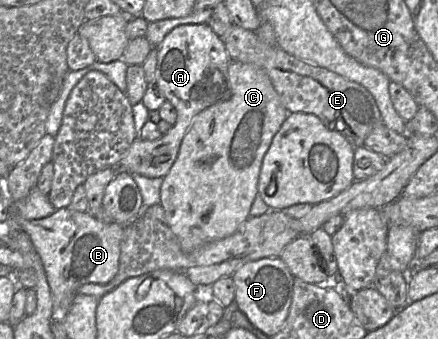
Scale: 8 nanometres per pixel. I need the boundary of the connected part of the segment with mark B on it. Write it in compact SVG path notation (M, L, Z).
M66 207L57 209L46 218L19 219L17 225L30 236L41 258L58 316L67 313L79 287L88 283L106 284L118 271L125 226L117 222L106 224L88 211L79 212Z

